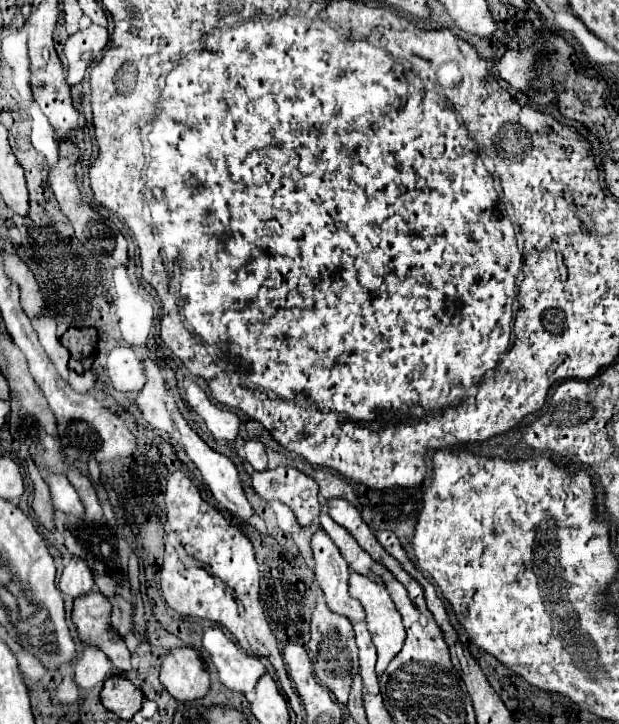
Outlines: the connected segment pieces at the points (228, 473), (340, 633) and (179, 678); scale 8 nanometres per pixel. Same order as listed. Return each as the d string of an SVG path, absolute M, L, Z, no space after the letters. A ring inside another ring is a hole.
M177 410L171 412L171 418L173 418L173 424L175 424L175 430L177 430L179 436L181 436L181 444L183 444L183 448L185 448L185 454L187 454L187 456L191 458L191 462L199 468L199 472L201 472L205 484L209 486L213 498L215 498L223 508L227 508L231 514L235 514L237 518L249 518L249 516L253 516L253 510L251 510L251 506L249 506L249 502L247 502L247 498L245 498L245 494L243 494L241 480L239 480L239 474L237 474L235 464L233 464L227 456L223 456L223 454L211 450L211 448L189 428L189 424L185 422L185 418L183 418Z
M317 602L313 616L311 616L311 640L309 640L309 656L313 662L313 670L321 684L325 684L335 698L345 704L351 688L351 680L355 672L359 670L357 660L357 646L355 646L355 634L349 618L343 618L341 614L335 614L327 608L325 602Z
M173 648L161 664L161 684L181 702L203 698L209 690L209 674L193 648Z

